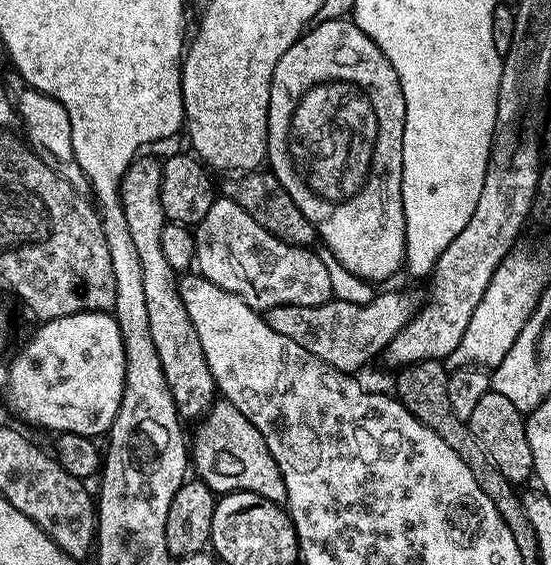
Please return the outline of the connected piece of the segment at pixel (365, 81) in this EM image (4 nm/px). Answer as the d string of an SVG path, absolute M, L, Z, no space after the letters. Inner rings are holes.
M353 19L326 20L323 24L317 24L303 31L295 44L284 50L284 58L276 62L268 106L268 168L276 178L280 178L280 186L292 194L292 202L300 206L304 218L312 222L321 243L330 248L348 271L369 282L386 280L403 267L406 258L406 220L398 220L396 214L372 214L380 212L376 196L380 196L382 190L402 190L402 147L406 117L404 94L400 90L396 70L392 70L388 58L374 45L374 40L368 38L368 34L358 29ZM290 164L376 164L380 176L362 176L362 182L350 192L350 196L338 196L324 204L308 194L292 178Z

